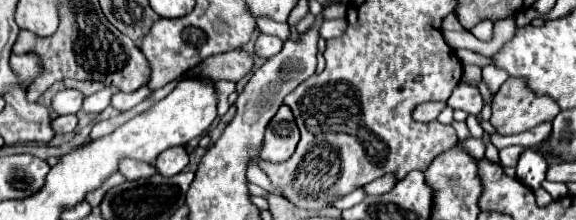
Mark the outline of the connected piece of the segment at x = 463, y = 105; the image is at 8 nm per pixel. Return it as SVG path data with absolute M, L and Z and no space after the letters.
M458 83L446 103L452 109L462 109L472 115L478 115L482 111L482 97L480 97L478 89L472 85L466 85L466 83Z

